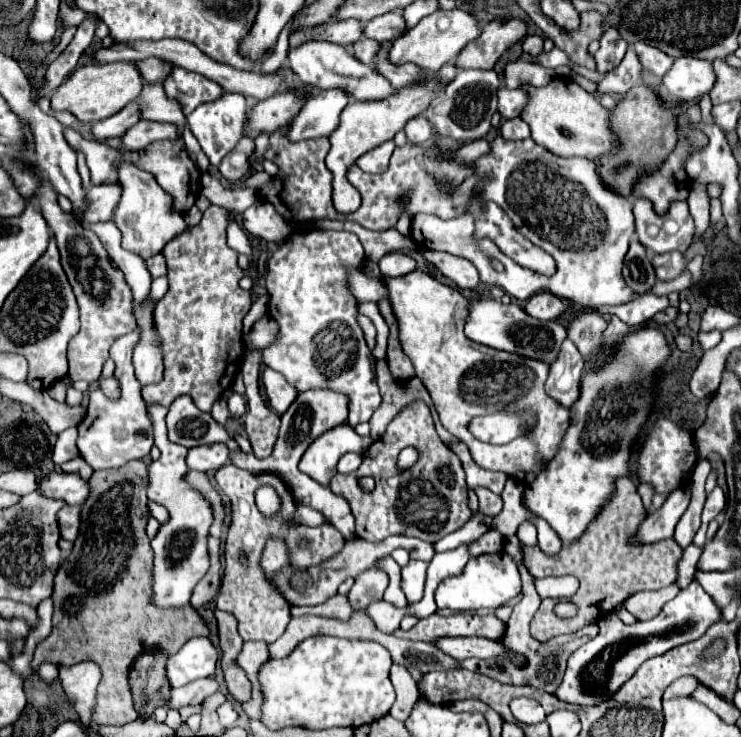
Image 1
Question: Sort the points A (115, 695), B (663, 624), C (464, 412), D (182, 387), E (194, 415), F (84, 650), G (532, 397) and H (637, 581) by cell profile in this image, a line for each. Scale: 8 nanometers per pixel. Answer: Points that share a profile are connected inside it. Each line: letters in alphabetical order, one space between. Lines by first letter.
A F
B
C G
D
E
H

